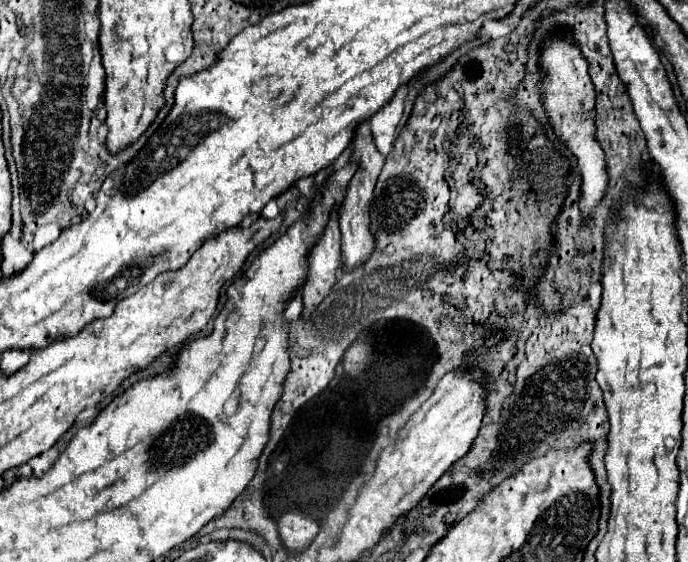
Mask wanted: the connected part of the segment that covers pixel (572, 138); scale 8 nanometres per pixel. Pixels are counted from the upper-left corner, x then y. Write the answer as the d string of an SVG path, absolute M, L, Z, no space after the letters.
M557 36L557 38L545 40L541 64L547 74L541 84L543 86L543 104L545 104L549 122L557 138L579 160L579 168L583 174L579 204L581 204L581 212L589 216L593 208L599 204L599 200L603 198L609 178L605 172L605 154L595 140L595 90L593 90L593 84L587 72L587 60L583 58L577 44L573 44L569 38Z

